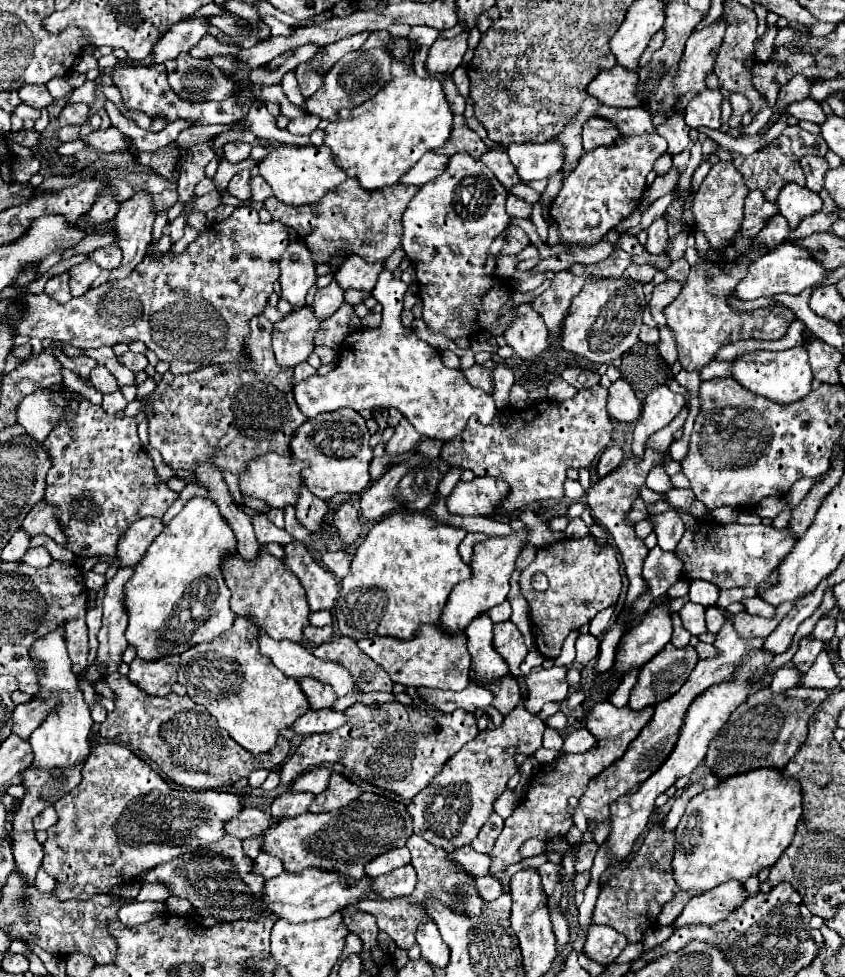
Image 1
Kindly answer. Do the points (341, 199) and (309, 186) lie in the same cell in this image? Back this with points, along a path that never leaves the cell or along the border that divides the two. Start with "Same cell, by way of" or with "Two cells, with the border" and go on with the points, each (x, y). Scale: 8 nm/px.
Two cells, with the border (274, 196), (291, 207), (318, 203), (326, 194), (330, 194), (337, 187), (340, 187), (341, 183), (344, 183), (348, 177)

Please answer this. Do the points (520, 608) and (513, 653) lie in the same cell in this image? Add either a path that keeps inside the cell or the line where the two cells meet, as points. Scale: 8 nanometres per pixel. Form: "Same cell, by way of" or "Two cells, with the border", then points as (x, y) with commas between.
Two cells, with the border (510, 620), (514, 621), (517, 624), (517, 627), (520, 627), (520, 630), (523, 632), (528, 651)

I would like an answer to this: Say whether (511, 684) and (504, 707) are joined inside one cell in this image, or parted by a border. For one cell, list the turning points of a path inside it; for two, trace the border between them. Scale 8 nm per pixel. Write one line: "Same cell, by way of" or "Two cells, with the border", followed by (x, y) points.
Same cell, by way of (504, 691)

